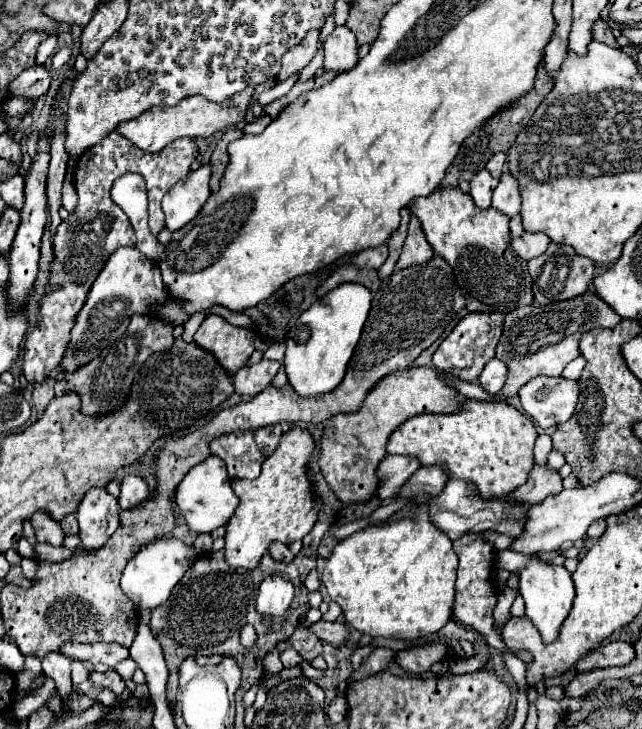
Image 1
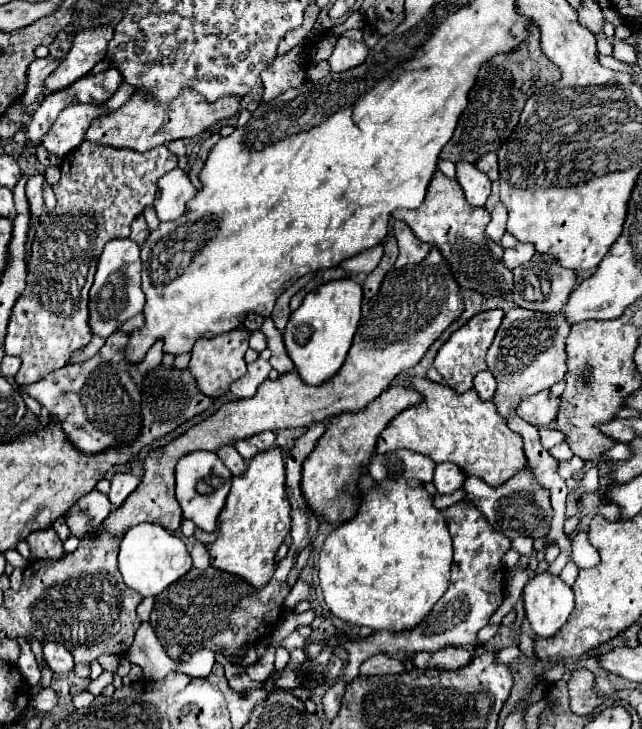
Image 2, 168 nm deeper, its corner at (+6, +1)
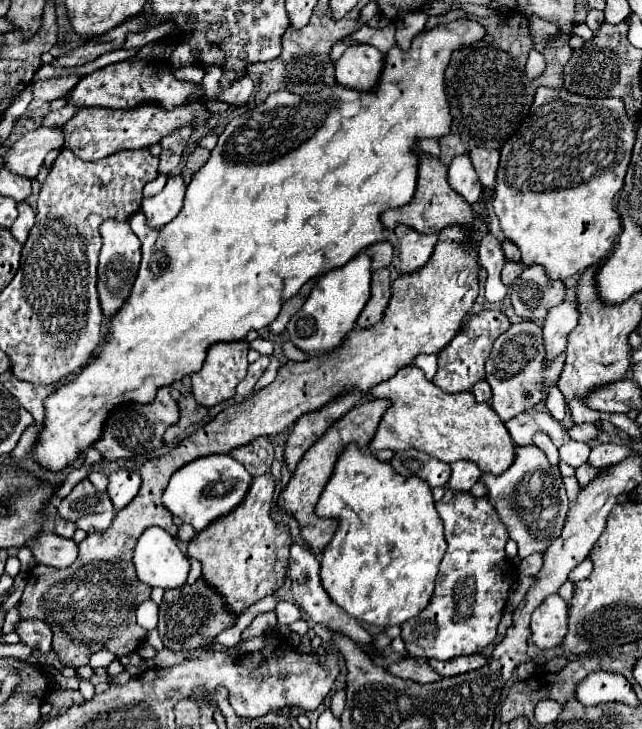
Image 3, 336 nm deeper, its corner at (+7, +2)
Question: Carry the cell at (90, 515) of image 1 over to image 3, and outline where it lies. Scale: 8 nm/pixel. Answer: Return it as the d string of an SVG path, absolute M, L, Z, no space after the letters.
M83 479L59 503L59 515L73 521L79 529L93 533L107 531L115 513L109 495L105 491L97 491L89 479Z

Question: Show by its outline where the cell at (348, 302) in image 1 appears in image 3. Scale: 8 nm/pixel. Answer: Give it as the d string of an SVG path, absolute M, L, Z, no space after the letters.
M359 253L341 269L329 271L315 283L301 311L291 317L287 325L291 343L295 343L305 353L325 353L337 349L347 337L347 333L353 331L355 321L369 299L369 285L371 285L371 257L367 253Z

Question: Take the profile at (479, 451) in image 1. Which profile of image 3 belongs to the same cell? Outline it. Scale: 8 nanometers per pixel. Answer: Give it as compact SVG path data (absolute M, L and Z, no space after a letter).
M415 365L399 369L397 375L373 387L367 393L367 399L387 399L391 403L369 443L371 451L399 451L411 447L445 463L459 459L473 461L481 471L489 471L493 475L501 475L515 459L515 445L503 421L487 403L475 403L475 397L469 391L453 395L441 391L437 385L427 381Z

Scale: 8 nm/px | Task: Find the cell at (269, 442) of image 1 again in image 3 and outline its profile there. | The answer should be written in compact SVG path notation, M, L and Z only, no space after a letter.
M261 437L245 447L237 447L229 453L233 459L237 459L253 477L265 475L271 469L273 463L273 445L269 439Z

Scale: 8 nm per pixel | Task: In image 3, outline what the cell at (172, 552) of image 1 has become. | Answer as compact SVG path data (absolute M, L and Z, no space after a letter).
M161 527L145 529L145 533L137 541L133 563L137 569L137 577L149 587L161 587L161 589L181 587L187 579L187 573L189 573L187 555L177 547L177 541L167 531L163 531Z

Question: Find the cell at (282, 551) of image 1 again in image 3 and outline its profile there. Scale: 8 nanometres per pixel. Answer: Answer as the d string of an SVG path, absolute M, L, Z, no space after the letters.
M291 545L291 559L289 559L289 579L293 579L293 597L295 597L295 603L309 615L309 619L313 623L321 623L325 625L329 631L335 631L335 633L341 633L345 637L349 637L351 641L355 641L359 647L365 647L365 645L371 645L373 643L373 637L361 627L361 623L357 623L357 619L349 617L341 607L333 605L333 601L329 599L329 595L325 593L325 589L321 587L321 579L319 579L319 561L315 559L315 555L301 547L301 545Z

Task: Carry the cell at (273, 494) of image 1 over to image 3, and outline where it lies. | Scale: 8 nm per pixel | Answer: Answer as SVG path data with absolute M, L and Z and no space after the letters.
M271 473L255 477L245 501L233 513L197 533L187 547L187 557L197 559L203 565L203 581L211 585L211 589L217 589L225 607L237 615L259 599L273 595L287 579L291 537L287 525L275 523L269 515L273 491L275 479Z

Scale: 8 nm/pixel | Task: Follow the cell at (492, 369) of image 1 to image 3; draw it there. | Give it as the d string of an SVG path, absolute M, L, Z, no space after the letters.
M479 381L473 387L473 395L475 395L477 403L489 403L491 401L491 387L489 387L489 383L487 381Z

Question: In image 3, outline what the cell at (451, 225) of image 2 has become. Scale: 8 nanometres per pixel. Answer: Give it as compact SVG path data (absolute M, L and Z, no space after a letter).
M423 151L417 153L417 159L419 159L419 171L417 171L415 195L405 207L397 207L397 209L389 209L389 211L381 213L383 227L395 229L399 223L403 223L403 225L417 229L419 233L439 233L445 225L453 225L453 223L469 225L475 219L475 213L473 213L471 205L449 187L447 167L437 157L431 157Z

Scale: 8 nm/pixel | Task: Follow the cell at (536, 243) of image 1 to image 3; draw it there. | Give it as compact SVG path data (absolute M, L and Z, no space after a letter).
M509 261L505 267L503 267L503 273L501 273L501 281L505 285L511 285L523 271L523 263L515 263L515 261Z

